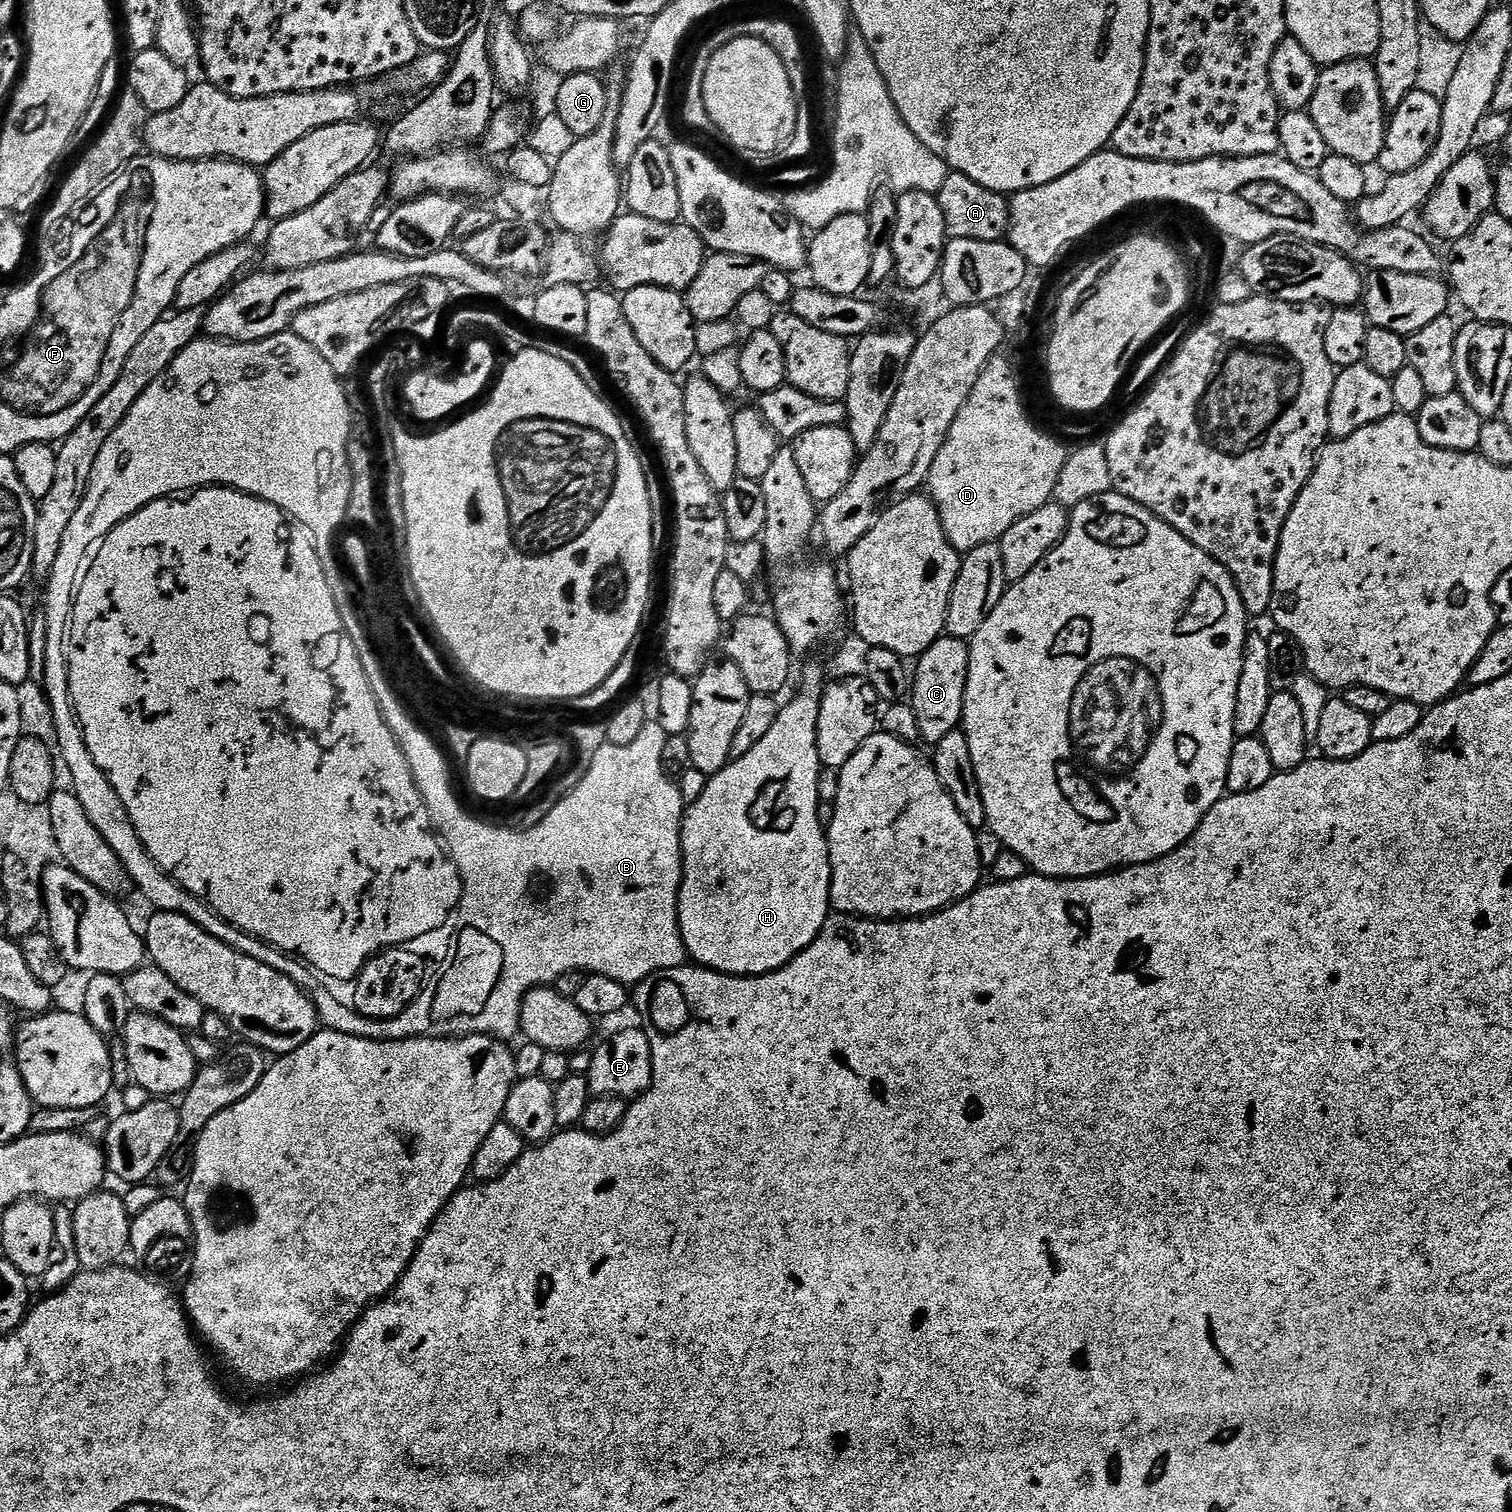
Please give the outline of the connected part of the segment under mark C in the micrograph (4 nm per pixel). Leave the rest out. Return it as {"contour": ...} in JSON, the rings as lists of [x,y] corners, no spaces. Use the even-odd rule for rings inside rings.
{"contour":[[[947,634],[935,640],[915,661],[910,703],[918,718],[920,740],[934,746],[946,738],[946,734],[957,731],[964,719],[964,695],[966,678],[970,670],[970,654],[965,641]]]}

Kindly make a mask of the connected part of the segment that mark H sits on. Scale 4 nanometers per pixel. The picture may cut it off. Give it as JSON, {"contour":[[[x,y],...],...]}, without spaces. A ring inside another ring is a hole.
{"contour":[[[808,668],[804,672],[804,685],[799,685],[798,691],[793,696],[791,703],[783,705],[778,719],[769,732],[762,737],[762,742],[746,754],[746,758],[732,760],[720,772],[707,777],[704,789],[700,792],[700,797],[696,801],[689,803],[684,809],[684,821],[680,837],[682,838],[682,854],[684,855],[684,877],[680,887],[680,897],[678,898],[678,916],[680,929],[682,930],[682,940],[686,946],[689,957],[697,965],[710,968],[713,972],[725,972],[727,976],[761,976],[770,974],[786,962],[790,962],[822,930],[822,926],[828,921],[832,906],[832,867],[830,866],[830,854],[828,853],[828,838],[825,825],[820,824],[820,795],[818,794],[818,782],[822,765],[818,752],[818,718],[822,689],[825,687],[825,669]]]}

